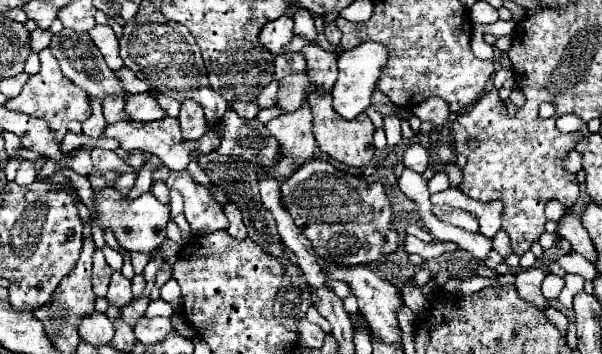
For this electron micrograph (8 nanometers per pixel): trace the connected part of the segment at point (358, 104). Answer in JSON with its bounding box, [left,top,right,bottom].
[331,42,389,120]

